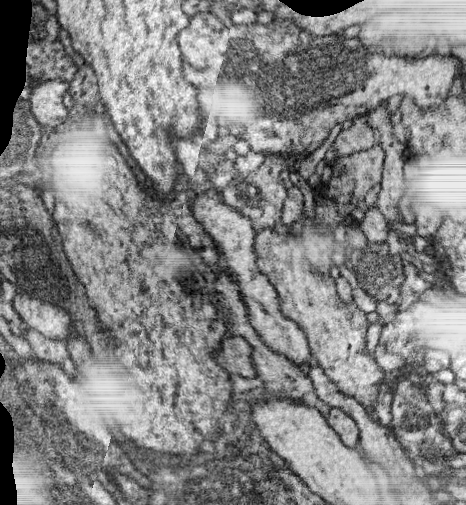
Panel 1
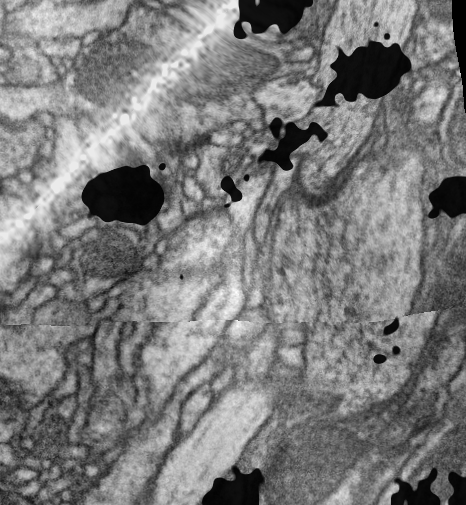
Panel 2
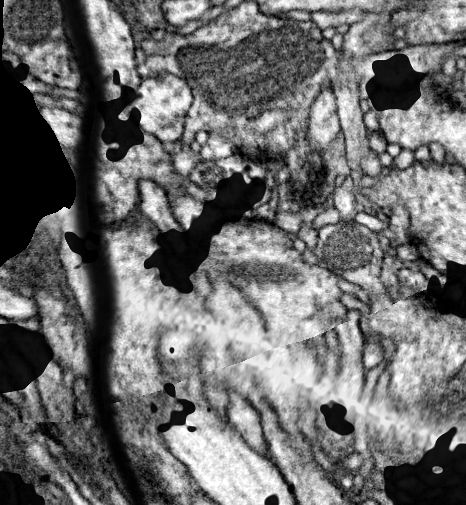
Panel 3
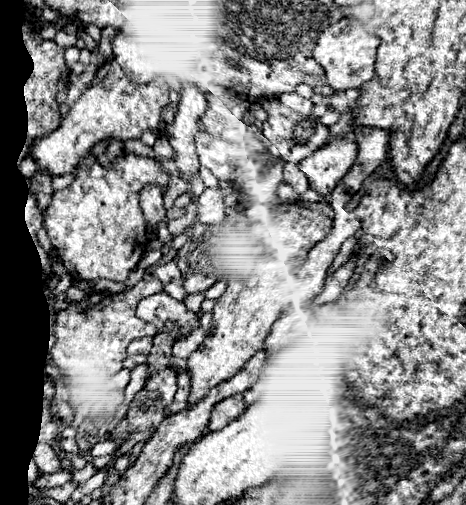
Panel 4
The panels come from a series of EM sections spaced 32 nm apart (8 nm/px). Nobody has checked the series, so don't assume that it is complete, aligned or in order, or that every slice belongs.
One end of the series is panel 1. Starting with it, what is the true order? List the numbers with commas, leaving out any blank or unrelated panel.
1, 4, 2, 3

